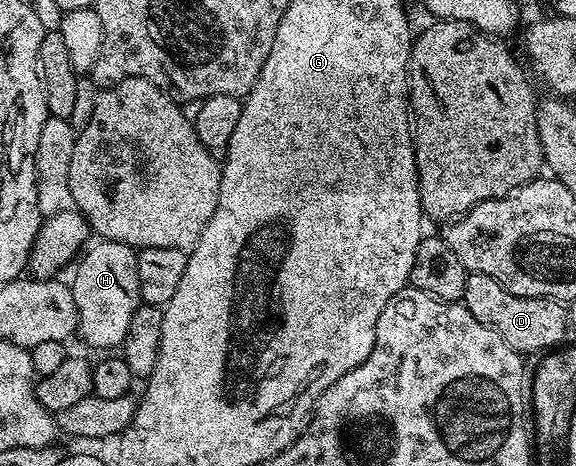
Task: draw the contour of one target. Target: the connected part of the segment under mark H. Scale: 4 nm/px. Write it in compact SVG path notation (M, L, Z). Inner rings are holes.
M101 240L91 248L80 257L76 265L77 277L71 280L77 307L76 335L81 336L82 342L93 348L117 350L124 345L131 318L135 318L135 310L142 305L137 269L138 253L131 246L114 240Z

